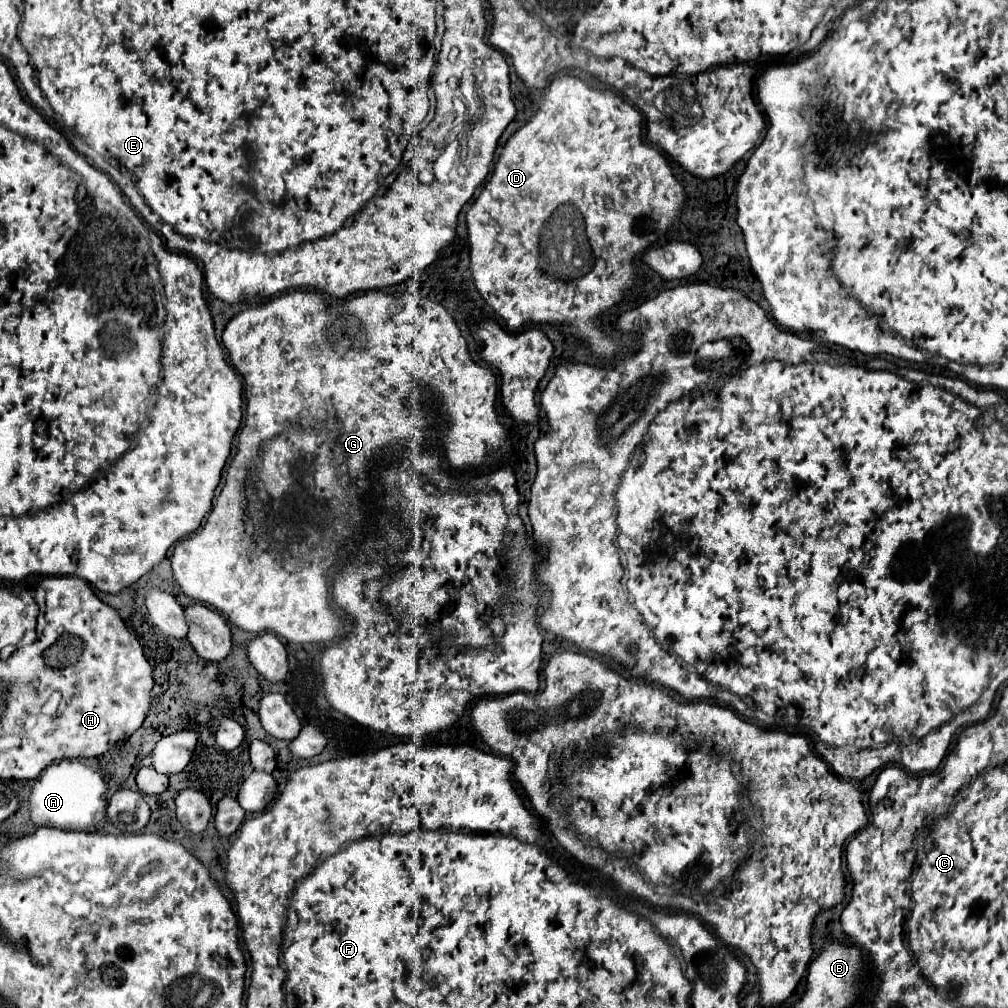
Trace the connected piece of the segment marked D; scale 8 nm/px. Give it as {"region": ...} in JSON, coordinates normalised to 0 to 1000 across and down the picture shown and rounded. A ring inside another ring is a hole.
{"region":[[[555,75],[541,87],[535,111],[505,137],[505,141],[501,143],[495,159],[491,161],[491,167],[489,167],[487,175],[481,181],[477,192],[473,194],[473,198],[467,202],[467,206],[463,210],[463,228],[465,228],[465,242],[467,242],[467,272],[469,272],[471,284],[473,284],[475,292],[479,294],[479,298],[489,306],[489,310],[503,319],[503,325],[507,329],[515,327],[521,319],[537,319],[537,321],[547,319],[547,321],[553,321],[553,323],[561,321],[564,325],[564,331],[582,339],[590,353],[606,355],[610,349],[616,347],[618,341],[608,337],[608,333],[604,333],[596,327],[594,312],[618,298],[620,288],[626,286],[628,278],[630,278],[628,256],[634,254],[656,232],[660,232],[666,222],[670,222],[674,218],[678,200],[680,200],[680,188],[670,179],[670,175],[666,171],[666,165],[662,163],[662,159],[658,157],[658,153],[650,145],[646,145],[644,141],[640,141],[636,137],[636,113],[606,89],[588,87],[584,81],[580,81],[572,75]],[[570,254],[578,256],[576,266],[574,264],[568,266],[566,256],[570,256]],[[561,260],[564,260],[564,268],[561,268],[561,270],[553,268]]]}

